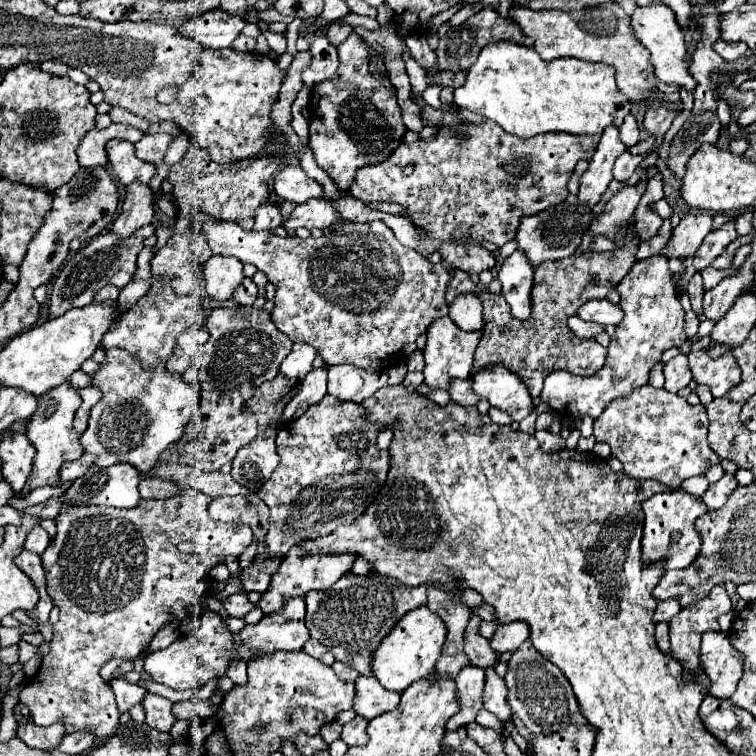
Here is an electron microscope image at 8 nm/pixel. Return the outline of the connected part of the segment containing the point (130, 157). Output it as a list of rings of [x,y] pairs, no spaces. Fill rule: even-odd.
[[[113,139],[107,143],[105,151],[107,151],[111,171],[117,175],[119,183],[123,183],[123,185],[129,185],[133,181],[149,183],[149,179],[155,173],[153,163],[145,163],[135,157],[135,147],[129,141]]]

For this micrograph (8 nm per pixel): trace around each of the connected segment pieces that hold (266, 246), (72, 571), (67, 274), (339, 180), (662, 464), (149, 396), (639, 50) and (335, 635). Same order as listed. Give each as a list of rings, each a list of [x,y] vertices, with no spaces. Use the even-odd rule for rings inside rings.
[[[195,213],[191,227],[205,237],[213,255],[237,257],[241,263],[251,263],[267,275],[277,289],[271,315],[275,327],[293,343],[313,345],[325,365],[351,363],[373,373],[403,363],[417,349],[417,337],[425,333],[435,319],[449,313],[445,305],[445,291],[451,279],[449,271],[441,263],[433,265],[413,249],[401,245],[383,221],[341,221],[329,235],[321,235],[319,239],[277,237],[269,231],[245,231],[233,223],[213,221],[211,217],[205,217],[205,213]]]
[[[183,489],[179,495],[163,501],[141,499],[133,509],[113,509],[99,505],[67,505],[61,507],[53,519],[57,535],[41,555],[47,575],[47,593],[57,599],[61,617],[55,623],[51,653],[43,659],[37,677],[21,691],[25,703],[35,719],[35,725],[49,727],[63,723],[67,733],[87,729],[99,741],[111,737],[119,725],[119,709],[115,695],[103,683],[99,669],[109,659],[135,659],[151,643],[153,635],[173,619],[183,619],[189,605],[205,597],[209,591],[207,575],[213,565],[223,563],[225,555],[241,555],[253,541],[253,533],[243,523],[219,523],[209,517],[211,497],[201,491]],[[177,544],[194,544],[193,555],[181,555]]]
[[[145,225],[141,229],[137,229],[137,233],[133,233],[133,237],[113,237],[113,233],[105,231],[97,237],[93,237],[87,245],[83,245],[77,253],[73,253],[63,269],[59,271],[57,279],[53,281],[51,287],[51,297],[49,297],[49,315],[51,317],[59,317],[65,311],[73,309],[73,307],[85,307],[89,303],[93,303],[93,291],[101,289],[103,285],[115,285],[115,287],[123,287],[131,281],[131,277],[137,271],[137,255],[143,249],[143,241],[147,237],[151,237],[155,233],[153,225]]]
[[[351,33],[339,47],[339,69],[335,71],[329,81],[323,81],[321,85],[315,85],[311,89],[311,101],[309,101],[309,147],[317,161],[317,165],[333,179],[333,183],[339,187],[339,191],[347,191],[347,187],[353,183],[357,169],[365,165],[373,165],[375,161],[385,161],[393,149],[403,141],[403,135],[407,127],[401,121],[401,109],[395,99],[395,89],[389,93],[385,85],[391,85],[389,81],[377,81],[369,73],[369,47],[363,43],[363,39],[357,33]]]
[[[645,385],[629,393],[629,397],[617,397],[605,407],[605,413],[595,419],[595,439],[611,445],[613,455],[623,465],[623,472],[633,479],[655,479],[671,489],[679,489],[681,481],[693,475],[703,475],[711,465],[719,463],[725,473],[735,473],[733,461],[719,459],[707,445],[709,419],[703,405],[689,405],[675,393]]]
[[[105,349],[105,361],[91,375],[91,385],[101,389],[103,397],[91,409],[89,427],[81,435],[81,445],[85,453],[97,455],[95,463],[99,467],[131,463],[141,473],[147,473],[155,467],[161,451],[181,439],[199,403],[199,391],[191,383],[185,383],[183,375],[167,371],[165,365],[141,369],[141,361],[123,349]]]
[[[603,3],[597,7],[585,7],[579,11],[531,11],[525,7],[513,7],[509,17],[515,19],[523,33],[535,39],[535,51],[543,61],[557,57],[575,57],[583,61],[601,61],[615,67],[617,87],[627,95],[629,103],[647,103],[655,93],[675,93],[677,85],[665,85],[657,81],[653,67],[643,45],[633,39],[629,15],[617,3]]]
[[[345,575],[341,577],[333,589],[327,589],[325,593],[313,591],[305,597],[307,603],[307,629],[311,631],[311,637],[321,641],[327,649],[333,651],[335,659],[341,663],[351,665],[361,675],[373,675],[371,673],[371,655],[379,647],[385,633],[389,633],[395,623],[411,609],[423,607],[427,603],[425,585],[421,587],[407,587],[381,579],[379,575]]]

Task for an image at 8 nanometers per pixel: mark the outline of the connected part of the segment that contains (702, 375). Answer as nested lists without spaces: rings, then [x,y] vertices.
[[[707,351],[689,353],[689,369],[693,381],[709,385],[713,397],[723,397],[737,383],[741,383],[741,369],[731,353],[725,353],[719,359],[709,359]]]

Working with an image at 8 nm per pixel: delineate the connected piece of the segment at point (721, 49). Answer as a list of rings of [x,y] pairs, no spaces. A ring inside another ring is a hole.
[[[719,39],[719,41],[715,41],[713,51],[719,53],[725,61],[737,61],[747,51],[747,45],[745,43],[725,43]]]

